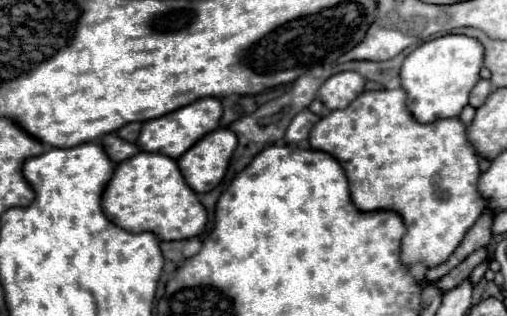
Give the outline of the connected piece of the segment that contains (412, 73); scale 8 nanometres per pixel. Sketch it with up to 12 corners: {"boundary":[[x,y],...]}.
{"boundary":[[420,44],[400,78],[418,122],[454,118],[480,80],[482,44]]}

